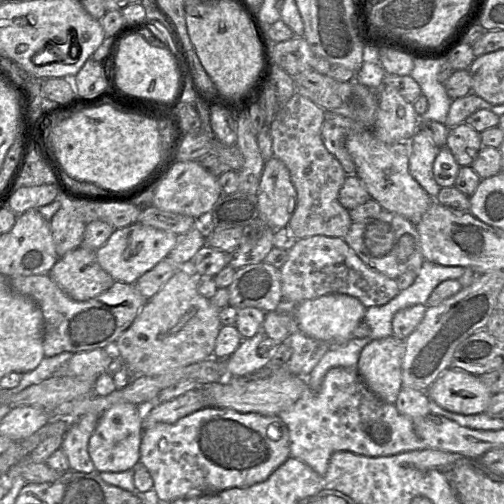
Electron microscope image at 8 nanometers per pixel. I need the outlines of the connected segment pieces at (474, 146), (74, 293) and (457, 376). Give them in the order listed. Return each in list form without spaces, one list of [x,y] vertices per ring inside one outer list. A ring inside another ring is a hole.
[[[463,122],[449,129],[446,147],[460,167],[470,166],[482,148],[481,132]]]
[[[82,246],[60,257],[49,276],[65,294],[76,301],[94,298],[115,282],[99,265],[96,251]]]
[[[457,369],[442,373],[425,392],[441,408],[464,415],[485,412],[493,395],[479,376]]]

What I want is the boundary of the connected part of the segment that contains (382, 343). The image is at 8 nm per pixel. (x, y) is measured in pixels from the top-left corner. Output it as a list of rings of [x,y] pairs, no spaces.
[[[394,335],[373,340],[361,351],[357,363],[366,387],[386,403],[394,404],[402,388],[405,341]]]

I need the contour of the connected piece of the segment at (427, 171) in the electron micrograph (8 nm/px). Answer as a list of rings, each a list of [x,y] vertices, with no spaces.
[[[417,130],[410,138],[409,172],[435,200],[441,189],[433,175],[433,164],[438,152],[439,148],[421,130]]]

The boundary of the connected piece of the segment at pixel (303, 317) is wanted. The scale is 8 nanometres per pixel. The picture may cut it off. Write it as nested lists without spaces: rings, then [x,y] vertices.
[[[327,294],[304,300],[293,309],[295,329],[303,334],[330,344],[345,343],[353,337],[353,330],[363,321],[366,307],[355,297],[346,294]]]

